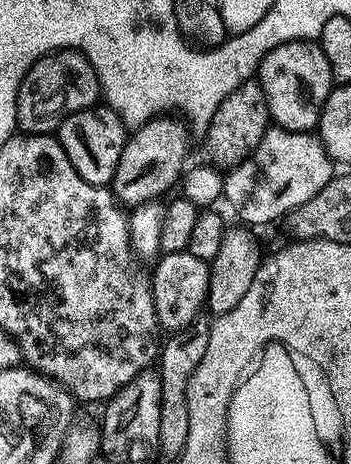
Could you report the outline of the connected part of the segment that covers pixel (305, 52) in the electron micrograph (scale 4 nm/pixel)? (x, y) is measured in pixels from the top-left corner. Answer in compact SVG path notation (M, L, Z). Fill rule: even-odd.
M316 40L283 42L266 52L260 62L258 81L268 105L269 119L284 130L301 132L317 129L320 113L334 85L326 52L322 52Z

